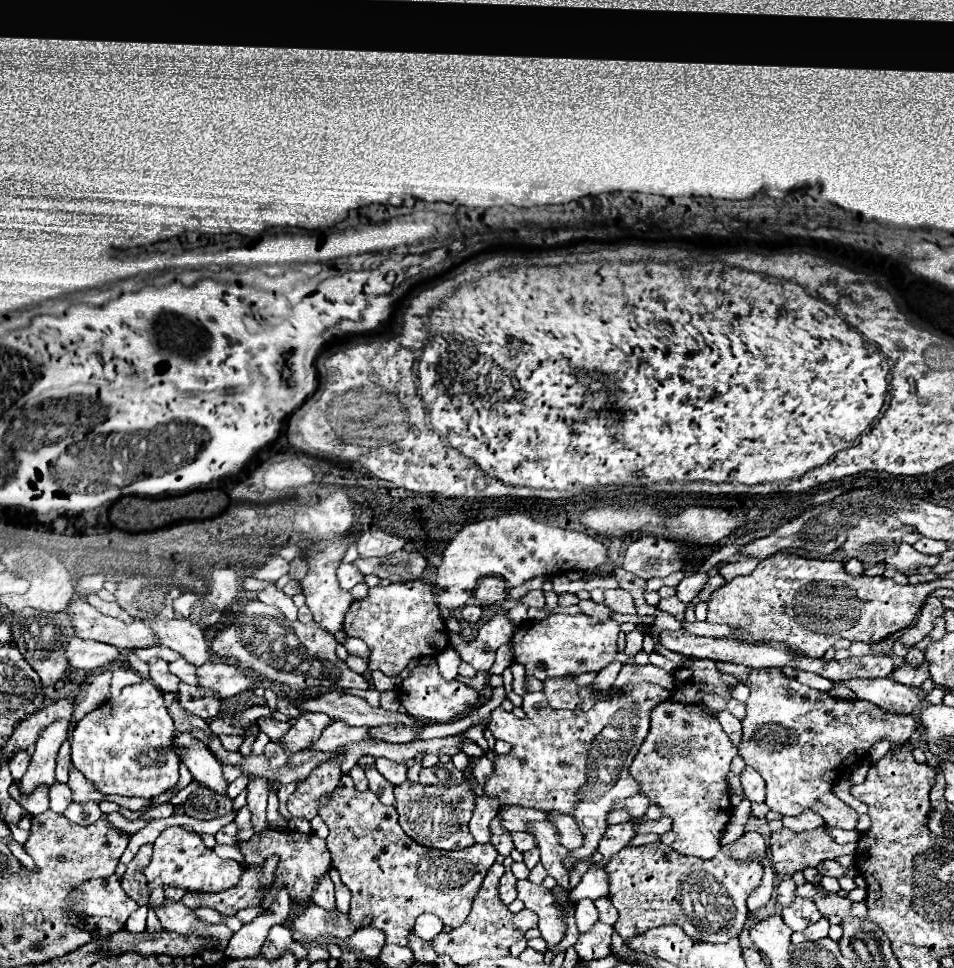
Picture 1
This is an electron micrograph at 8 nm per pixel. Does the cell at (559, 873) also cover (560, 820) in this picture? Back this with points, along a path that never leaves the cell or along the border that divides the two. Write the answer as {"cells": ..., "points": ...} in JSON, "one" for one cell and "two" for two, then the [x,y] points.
{"cells":"two","points":[[549,820],[550,823],[555,825],[557,832],[559,832],[560,841],[571,852]]}

